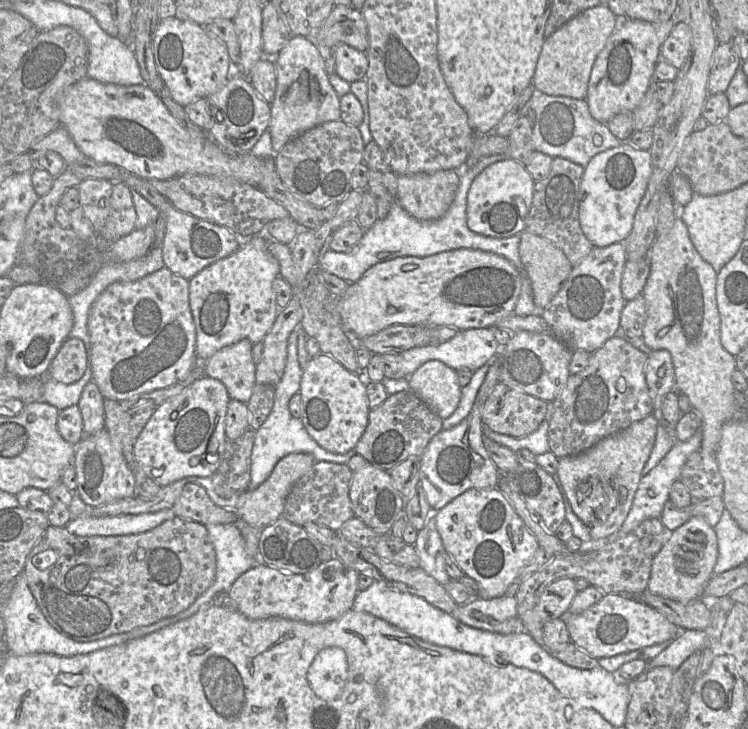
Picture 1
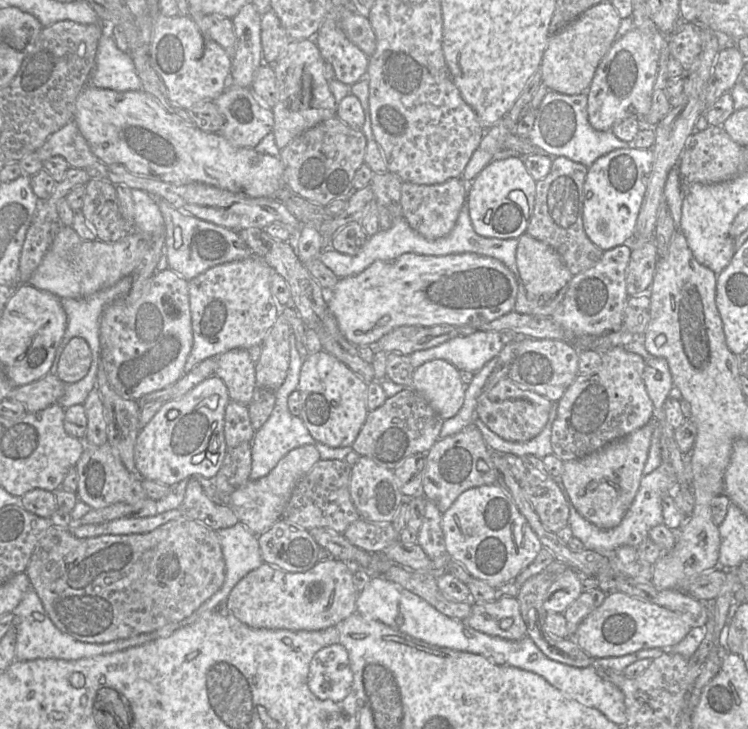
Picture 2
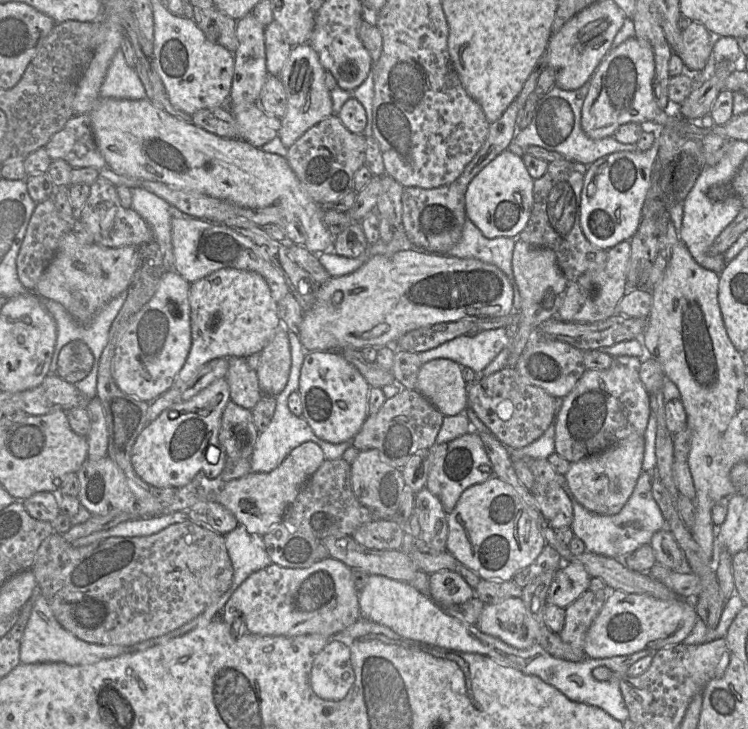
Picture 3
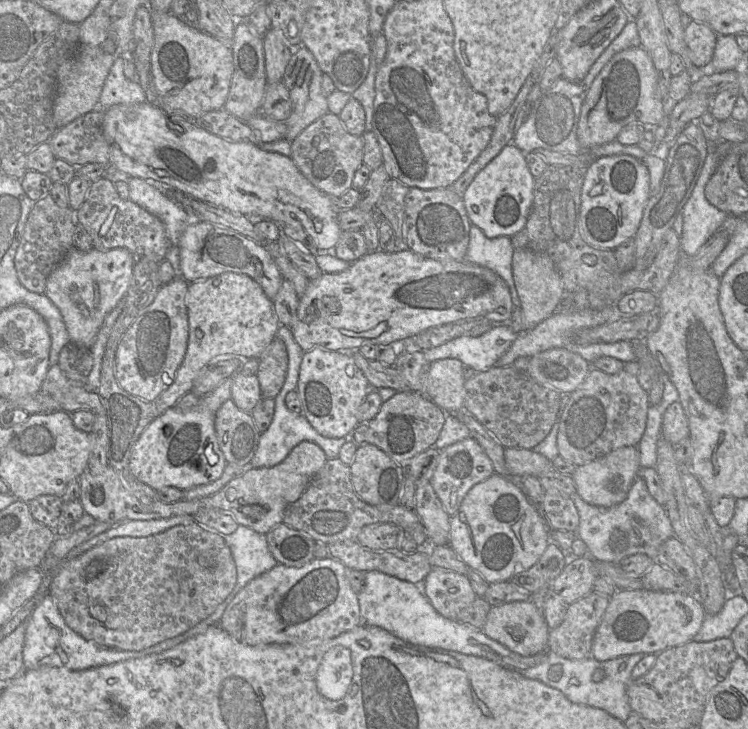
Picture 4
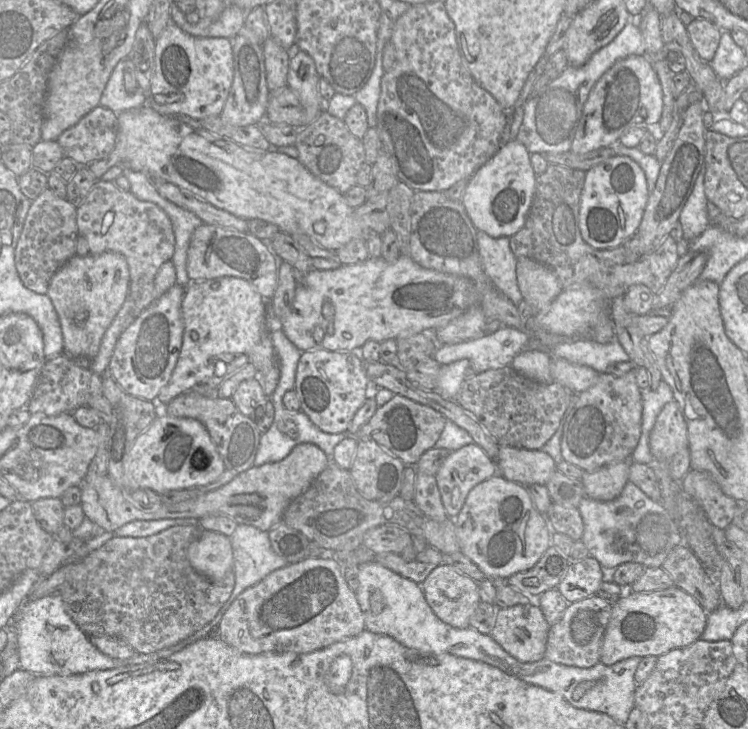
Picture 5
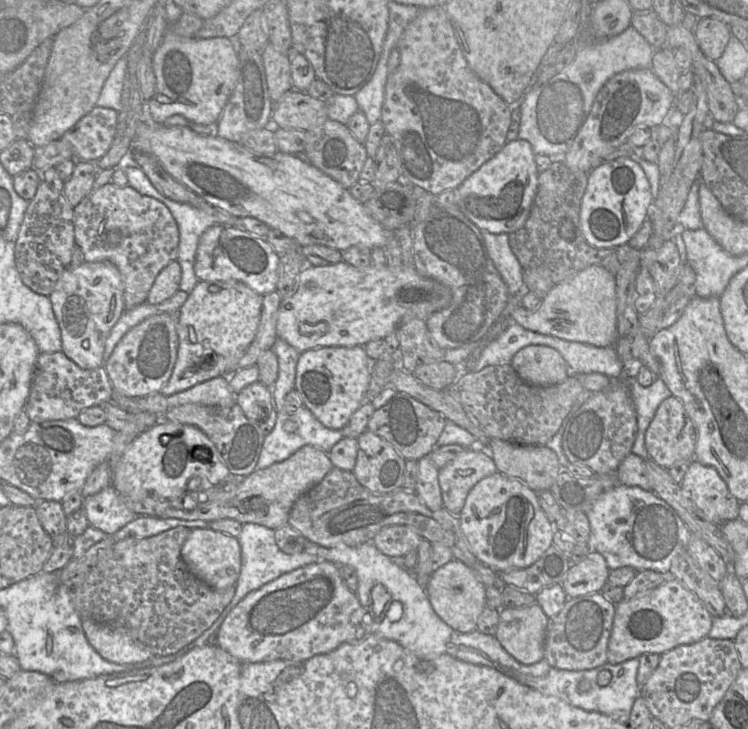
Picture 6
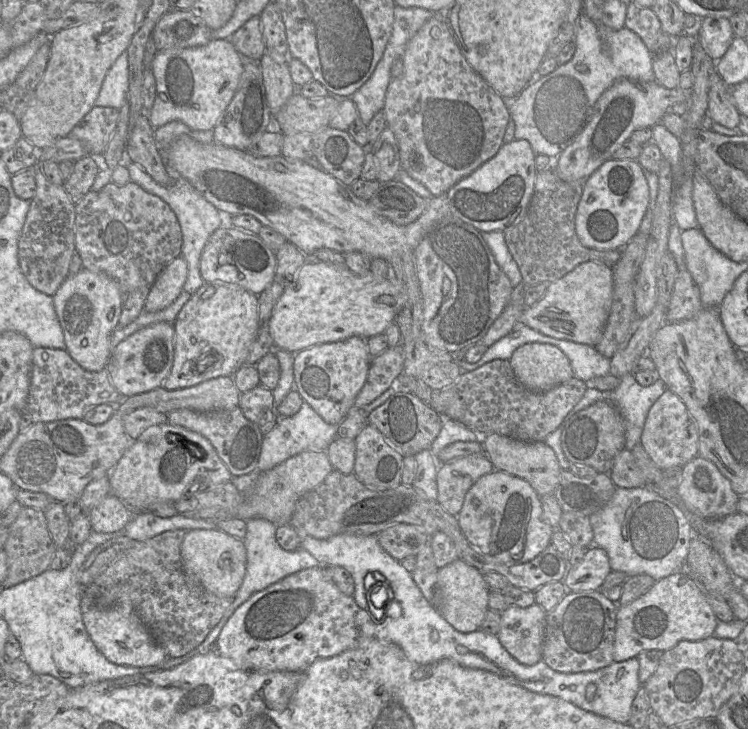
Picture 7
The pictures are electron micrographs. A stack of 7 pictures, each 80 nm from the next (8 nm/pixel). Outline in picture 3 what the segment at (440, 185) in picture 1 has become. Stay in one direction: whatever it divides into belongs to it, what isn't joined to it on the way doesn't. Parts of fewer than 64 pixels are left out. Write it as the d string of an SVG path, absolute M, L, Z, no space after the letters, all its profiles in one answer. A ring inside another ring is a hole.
M457 182L425 189L406 187L402 193L402 229L415 246L432 254L447 253L461 238L466 215L466 188Z

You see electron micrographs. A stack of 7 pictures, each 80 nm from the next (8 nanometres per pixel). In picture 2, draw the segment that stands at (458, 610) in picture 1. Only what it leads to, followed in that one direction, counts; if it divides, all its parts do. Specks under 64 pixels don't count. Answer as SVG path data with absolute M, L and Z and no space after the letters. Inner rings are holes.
M512 596L488 602L472 602L466 623L475 630L506 640L517 641L527 635L519 601Z

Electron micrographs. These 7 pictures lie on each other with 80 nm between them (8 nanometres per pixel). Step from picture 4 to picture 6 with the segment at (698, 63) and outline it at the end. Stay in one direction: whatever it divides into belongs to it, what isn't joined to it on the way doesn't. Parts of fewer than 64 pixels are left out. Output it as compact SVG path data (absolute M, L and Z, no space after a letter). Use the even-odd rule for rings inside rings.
M709 17L698 18L693 33L702 53L712 61L720 58L731 37L727 24Z

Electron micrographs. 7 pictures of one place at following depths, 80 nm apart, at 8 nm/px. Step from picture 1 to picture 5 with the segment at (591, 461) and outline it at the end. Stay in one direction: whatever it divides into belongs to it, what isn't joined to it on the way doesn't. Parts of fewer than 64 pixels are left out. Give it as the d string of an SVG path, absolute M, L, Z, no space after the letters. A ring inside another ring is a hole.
M631 457L592 472L585 472L581 481L586 496L602 502L616 499L629 481L629 469L632 462Z

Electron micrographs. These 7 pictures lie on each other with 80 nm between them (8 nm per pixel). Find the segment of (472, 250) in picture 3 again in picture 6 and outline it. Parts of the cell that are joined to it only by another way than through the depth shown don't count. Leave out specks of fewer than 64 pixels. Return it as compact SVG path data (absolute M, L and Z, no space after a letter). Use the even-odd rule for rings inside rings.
M487 230L480 231L489 257L506 284L509 295L528 291L523 282L523 269L510 248L508 234L493 234Z

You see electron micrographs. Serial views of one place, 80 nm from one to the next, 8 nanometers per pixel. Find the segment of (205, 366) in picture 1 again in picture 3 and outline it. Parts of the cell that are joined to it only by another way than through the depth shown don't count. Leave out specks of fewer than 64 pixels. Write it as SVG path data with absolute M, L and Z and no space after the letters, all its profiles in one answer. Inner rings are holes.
M229 357L228 364L225 378L229 385L230 400L251 410L262 396L256 371L248 366L245 358Z

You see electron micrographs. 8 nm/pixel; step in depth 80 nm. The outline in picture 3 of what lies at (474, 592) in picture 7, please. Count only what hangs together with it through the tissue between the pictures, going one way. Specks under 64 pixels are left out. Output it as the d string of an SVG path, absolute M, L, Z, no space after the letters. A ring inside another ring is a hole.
M441 570L429 575L429 597L440 607L464 603L474 595L474 589L456 571Z

